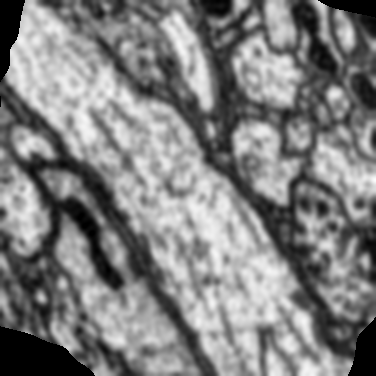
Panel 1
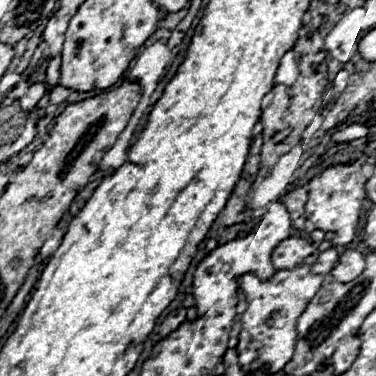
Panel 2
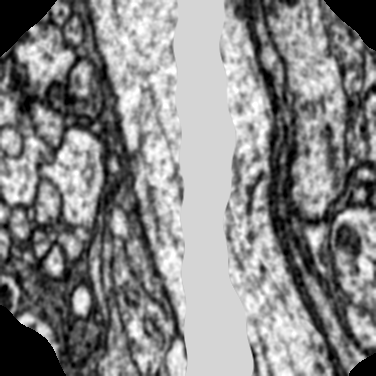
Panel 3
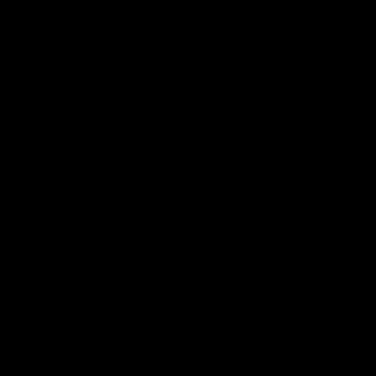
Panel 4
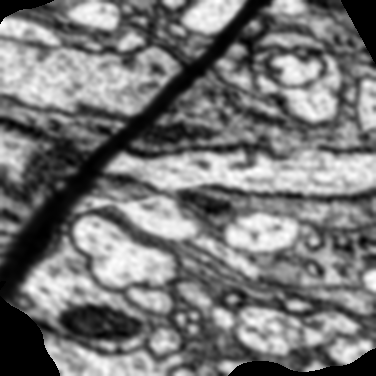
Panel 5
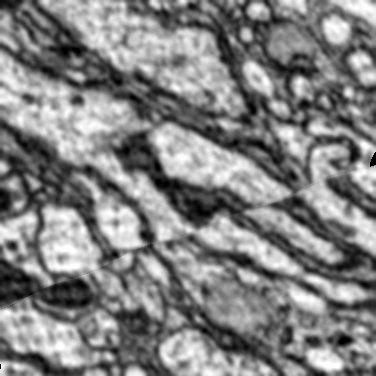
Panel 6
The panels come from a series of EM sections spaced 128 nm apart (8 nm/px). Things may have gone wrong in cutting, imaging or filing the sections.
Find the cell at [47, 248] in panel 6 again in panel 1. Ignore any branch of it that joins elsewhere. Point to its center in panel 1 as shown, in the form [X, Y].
[254, 137]

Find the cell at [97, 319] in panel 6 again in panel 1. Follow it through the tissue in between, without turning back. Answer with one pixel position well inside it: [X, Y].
[323, 115]

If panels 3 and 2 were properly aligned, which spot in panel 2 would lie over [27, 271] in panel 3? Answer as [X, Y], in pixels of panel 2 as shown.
[358, 220]

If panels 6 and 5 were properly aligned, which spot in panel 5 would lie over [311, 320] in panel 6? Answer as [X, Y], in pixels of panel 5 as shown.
[354, 248]

